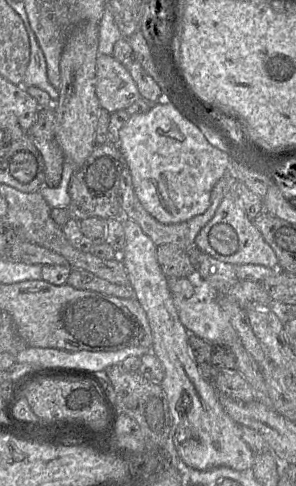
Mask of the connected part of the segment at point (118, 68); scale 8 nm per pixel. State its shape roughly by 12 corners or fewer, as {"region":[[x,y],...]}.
{"region":[[112,55],[96,61],[96,94],[110,114],[141,94]]}

